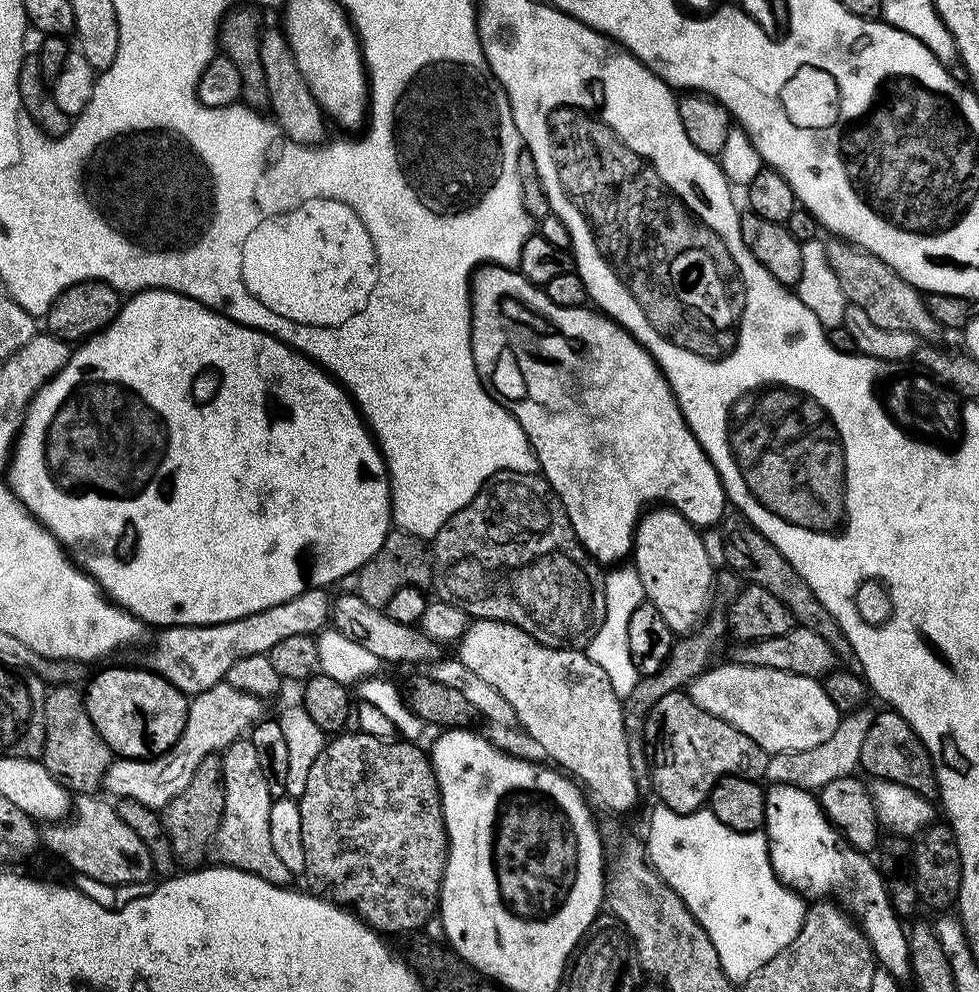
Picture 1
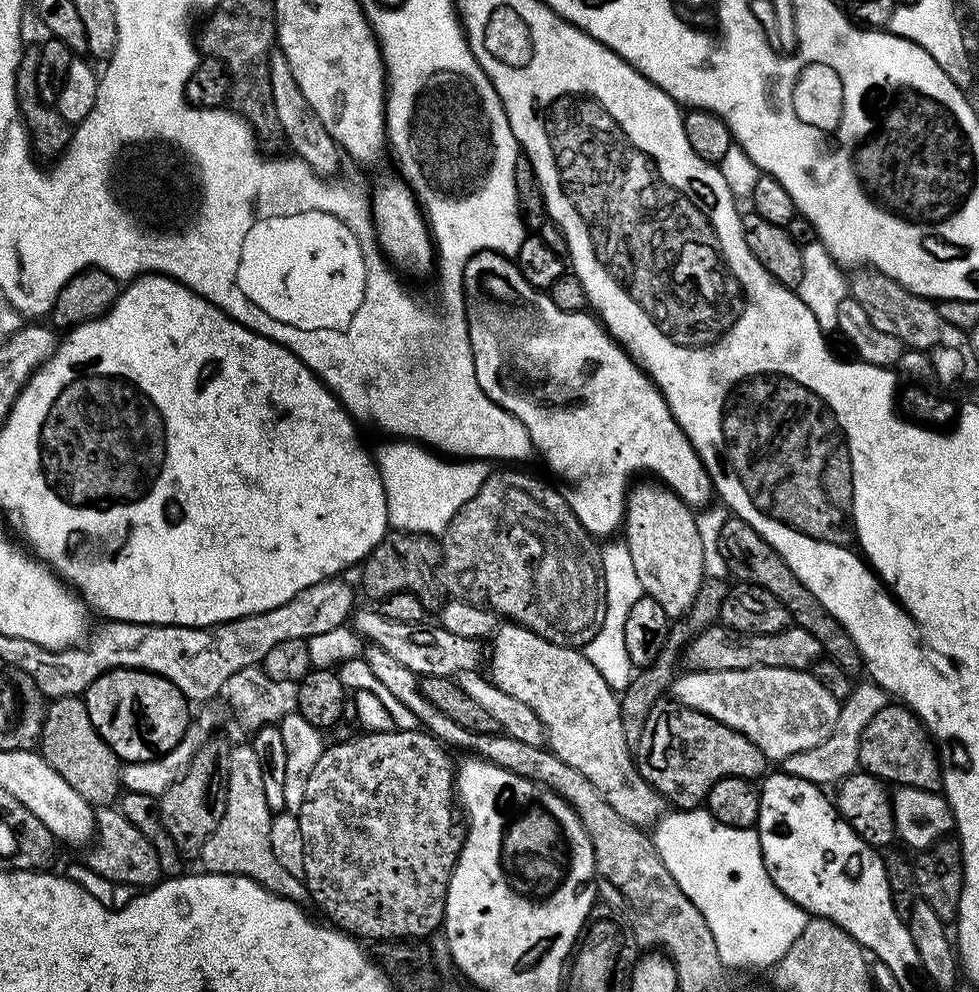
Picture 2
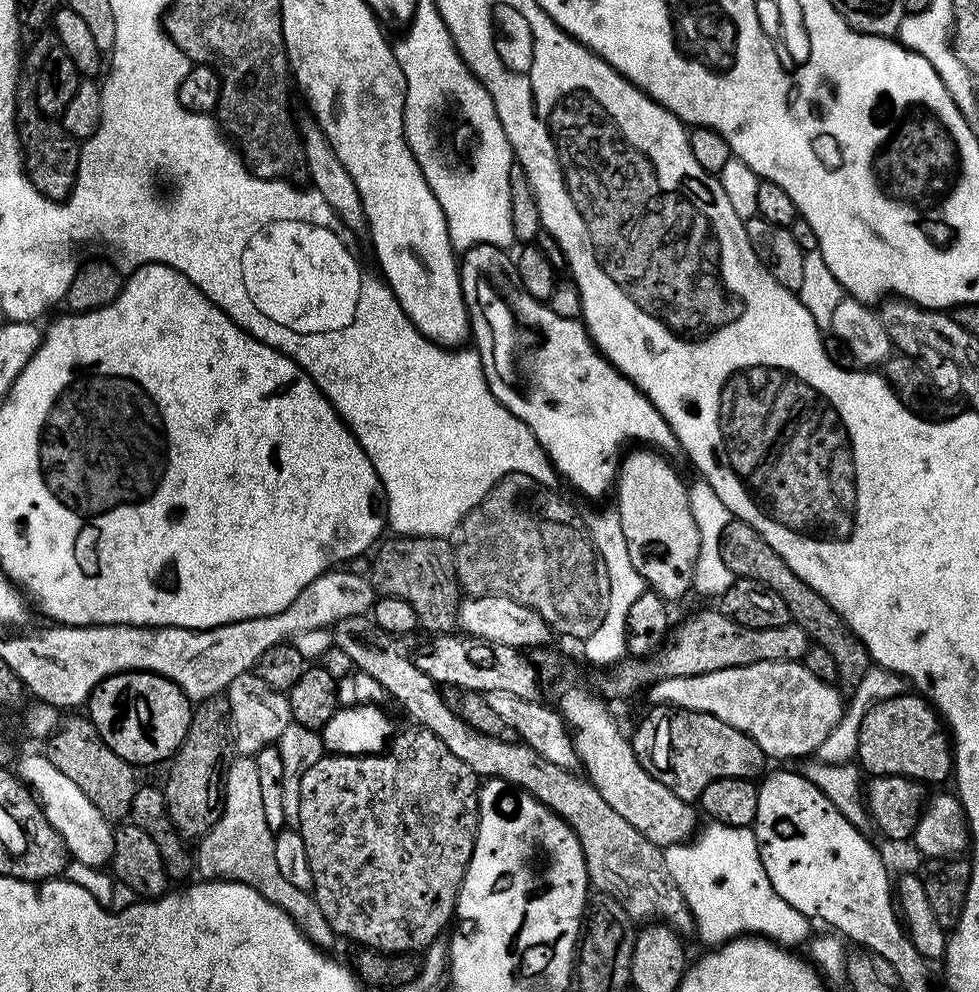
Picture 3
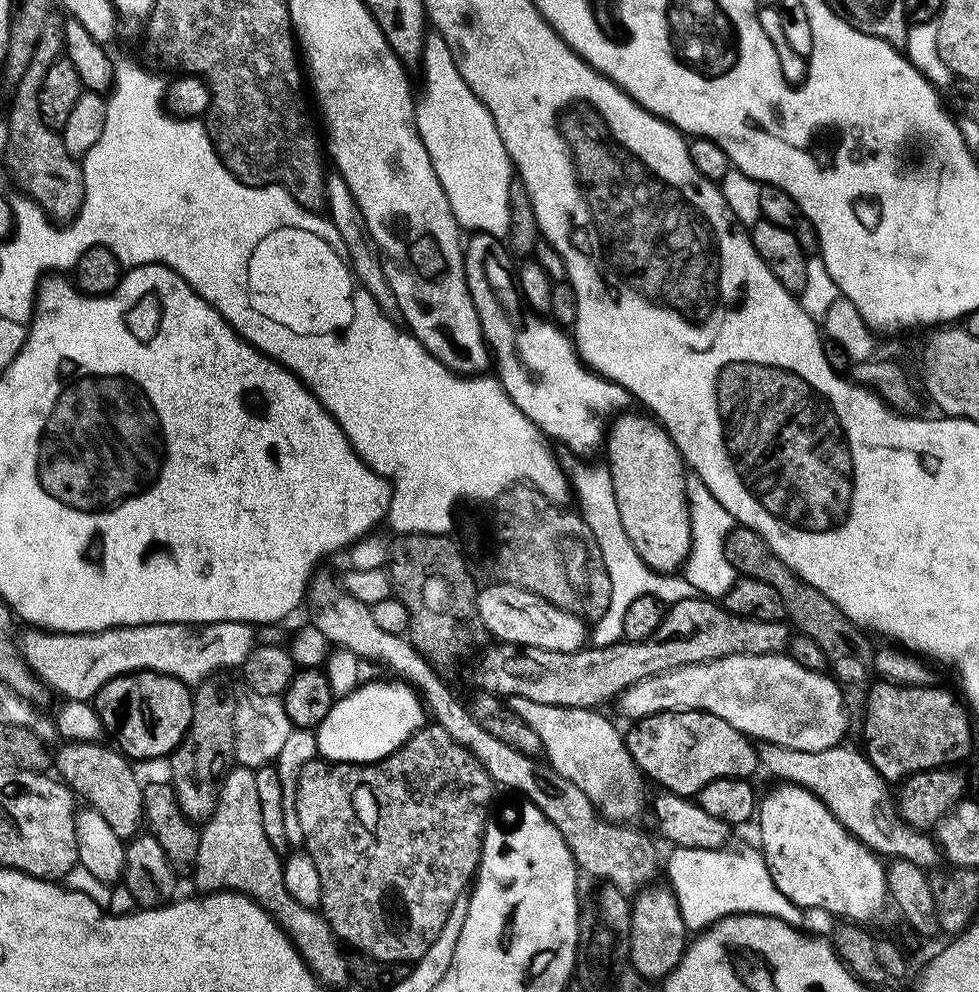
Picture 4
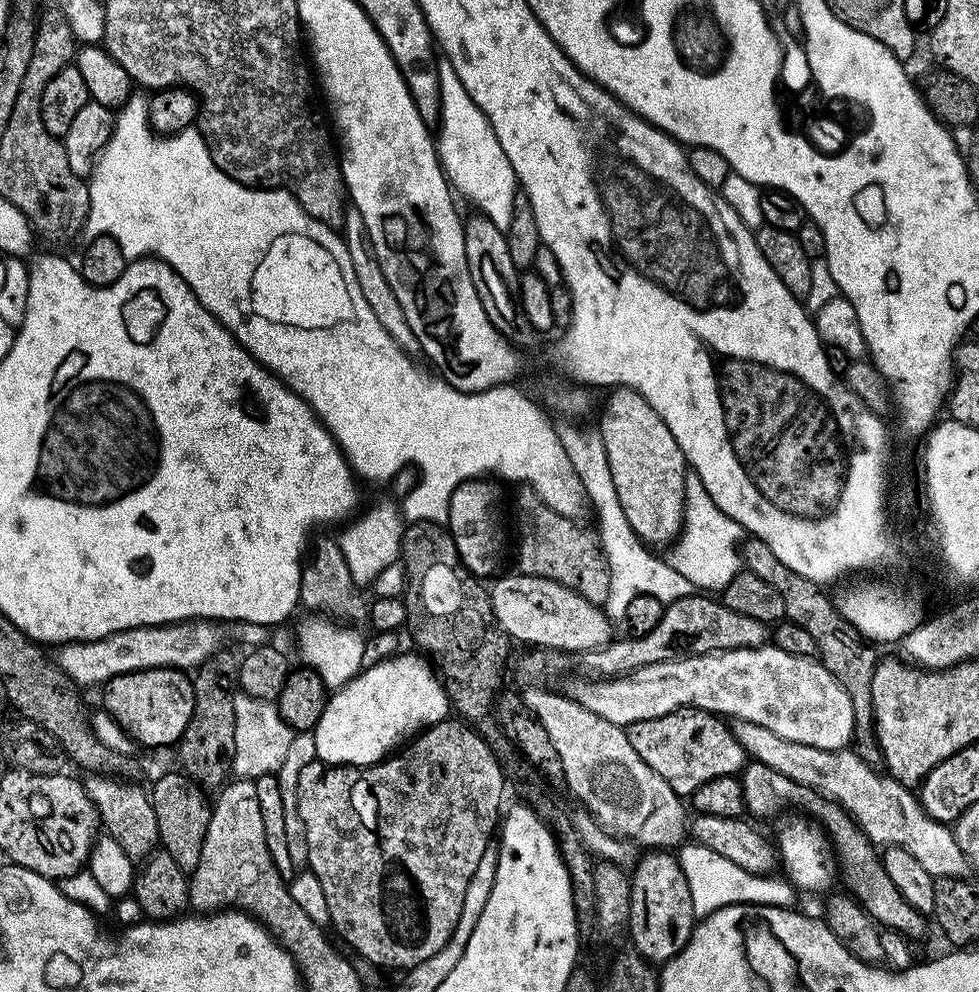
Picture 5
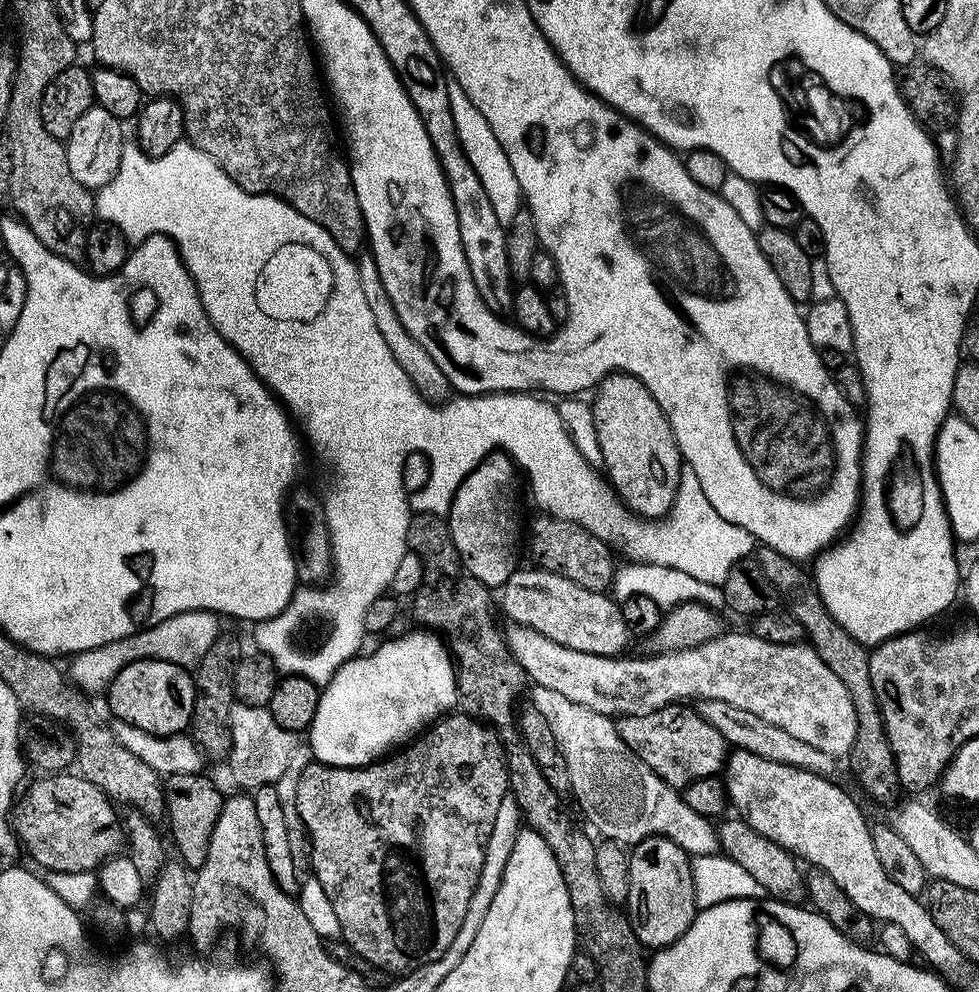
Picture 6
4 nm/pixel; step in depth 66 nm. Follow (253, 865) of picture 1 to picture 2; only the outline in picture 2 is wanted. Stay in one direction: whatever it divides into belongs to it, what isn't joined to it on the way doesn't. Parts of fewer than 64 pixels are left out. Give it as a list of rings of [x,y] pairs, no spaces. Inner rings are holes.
[[[248,742],[232,746],[229,752],[225,813],[222,814],[217,829],[202,846],[198,857],[199,863],[204,863],[202,866],[204,872],[223,876],[245,876],[258,882],[272,895],[303,905],[309,899],[308,887],[301,877],[289,874],[278,863],[274,849],[270,846],[270,826],[274,813],[270,810],[270,806],[266,806],[266,793],[262,786],[262,766],[258,763],[258,754],[254,754],[251,743]]]

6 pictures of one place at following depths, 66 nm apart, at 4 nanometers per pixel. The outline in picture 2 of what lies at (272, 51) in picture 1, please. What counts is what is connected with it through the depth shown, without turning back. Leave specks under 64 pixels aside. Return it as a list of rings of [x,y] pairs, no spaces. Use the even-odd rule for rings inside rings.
[[[278,50],[273,51],[270,58],[270,90],[274,93],[274,110],[278,114],[279,131],[284,132],[289,146],[293,148],[289,149],[296,159],[306,162],[306,166],[310,166],[317,176],[331,177],[335,173],[332,171],[340,164],[342,149],[334,138],[330,138],[330,130],[322,126],[322,118],[314,114],[310,102],[306,102],[302,89],[298,87],[298,81],[290,70],[290,62],[286,62],[286,58]]]

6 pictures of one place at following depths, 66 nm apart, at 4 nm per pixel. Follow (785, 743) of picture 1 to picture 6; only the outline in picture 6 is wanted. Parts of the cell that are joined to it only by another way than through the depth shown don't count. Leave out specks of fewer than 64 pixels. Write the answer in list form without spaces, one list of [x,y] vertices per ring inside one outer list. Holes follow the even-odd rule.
[[[512,624],[509,629],[504,632],[504,640],[516,661],[524,668],[525,677],[533,685],[546,686],[546,690],[563,694],[570,698],[570,702],[578,702],[578,706],[586,706],[603,716],[641,716],[677,702],[717,700],[730,702],[742,710],[750,710],[750,714],[758,714],[758,718],[764,719],[765,722],[774,722],[774,726],[782,726],[782,730],[794,734],[794,738],[799,738],[801,742],[806,742],[810,746],[818,746],[818,750],[837,758],[847,757],[854,742],[854,702],[850,702],[850,694],[846,694],[842,678],[838,678],[838,674],[834,674],[834,670],[830,670],[830,666],[826,666],[826,662],[818,658],[816,651],[804,642],[762,642],[762,638],[753,636],[751,631],[728,630],[724,635],[697,648],[681,652],[648,654],[645,655],[645,660],[624,660],[625,658],[615,656],[599,656],[586,654],[582,650],[570,650],[570,646],[562,646],[538,634],[538,630],[530,630],[521,624]]]

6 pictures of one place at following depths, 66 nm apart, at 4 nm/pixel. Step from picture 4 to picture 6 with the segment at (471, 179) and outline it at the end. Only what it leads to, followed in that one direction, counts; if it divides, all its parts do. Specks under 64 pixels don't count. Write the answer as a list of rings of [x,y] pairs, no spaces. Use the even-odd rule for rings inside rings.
[[[449,83],[448,93],[450,94],[450,110],[454,114],[454,130],[458,134],[458,142],[474,168],[474,174],[486,188],[486,194],[490,194],[490,202],[494,206],[494,214],[498,214],[500,221],[506,226],[514,214],[522,207],[520,194],[520,183],[514,174],[512,160],[506,158],[506,150],[502,150],[502,142],[494,138],[494,130],[490,130],[490,122],[486,122],[484,113],[470,98],[456,85]]]

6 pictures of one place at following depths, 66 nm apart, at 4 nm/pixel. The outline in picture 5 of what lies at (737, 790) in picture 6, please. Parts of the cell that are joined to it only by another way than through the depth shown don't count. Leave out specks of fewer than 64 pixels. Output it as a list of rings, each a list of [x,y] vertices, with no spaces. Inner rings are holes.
[[[755,762],[745,763],[739,773],[742,794],[744,795],[744,807],[749,813],[756,816],[772,816],[779,808],[787,804],[797,804],[808,812],[813,812],[820,828],[827,833],[831,847],[834,849],[838,868],[852,879],[851,895],[860,901],[860,905],[872,915],[872,919],[880,925],[881,929],[891,929],[900,933],[905,938],[920,936],[924,932],[925,917],[914,906],[906,902],[898,894],[898,886],[890,882],[886,870],[880,865],[877,845],[869,840],[868,835],[850,819],[842,809],[831,800],[825,800],[817,792],[812,792],[806,786],[786,778],[786,774],[778,774],[778,770],[770,770],[770,766],[762,766]]]

